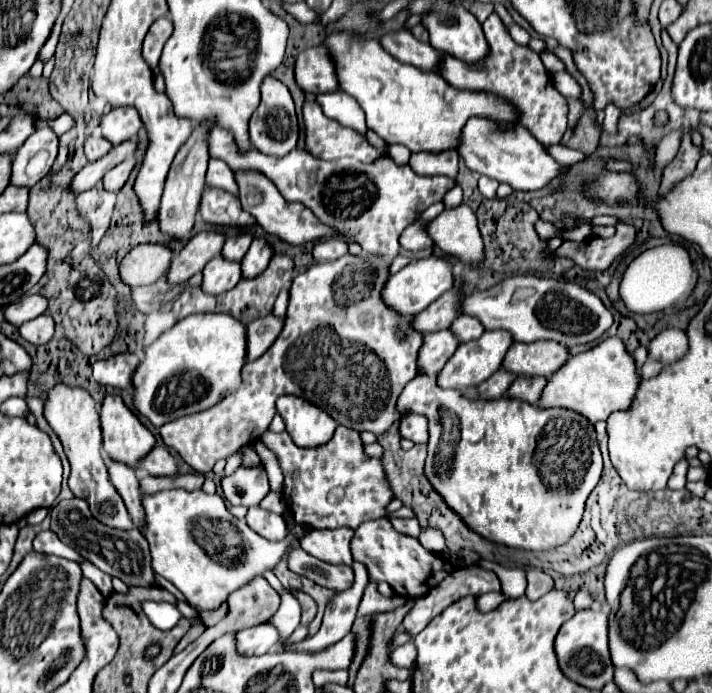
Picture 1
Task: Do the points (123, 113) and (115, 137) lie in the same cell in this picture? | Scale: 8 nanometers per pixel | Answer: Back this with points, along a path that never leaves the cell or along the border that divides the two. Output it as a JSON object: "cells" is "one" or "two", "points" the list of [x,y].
{"cells":"one","points":[[119,124]]}

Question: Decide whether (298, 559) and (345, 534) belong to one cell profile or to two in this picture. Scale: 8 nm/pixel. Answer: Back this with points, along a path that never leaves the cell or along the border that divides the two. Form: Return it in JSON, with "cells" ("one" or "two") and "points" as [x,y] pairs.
{"cells":"two","points":[[297,545],[302,547],[308,554],[328,564],[352,566]]}

